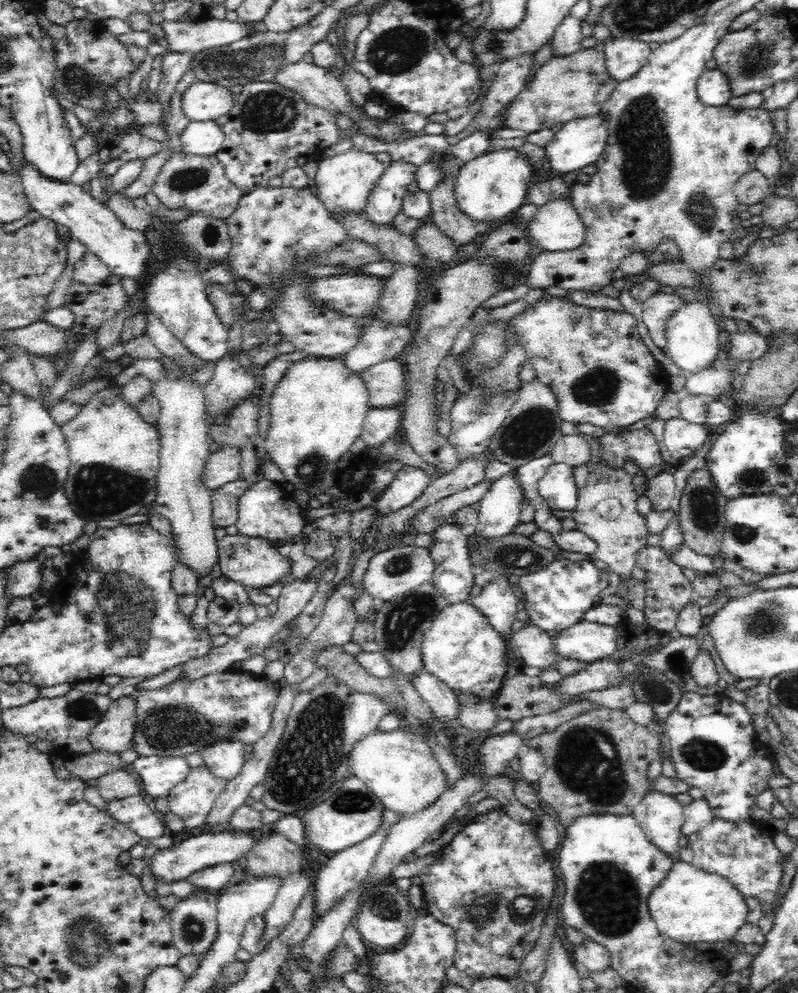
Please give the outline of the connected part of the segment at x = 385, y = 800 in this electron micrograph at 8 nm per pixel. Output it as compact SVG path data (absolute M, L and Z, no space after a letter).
M403 727L393 732L374 730L364 736L352 748L349 760L350 775L360 779L381 800L385 809L396 811L398 815L423 811L448 788L446 775L434 758L426 738L408 733Z

